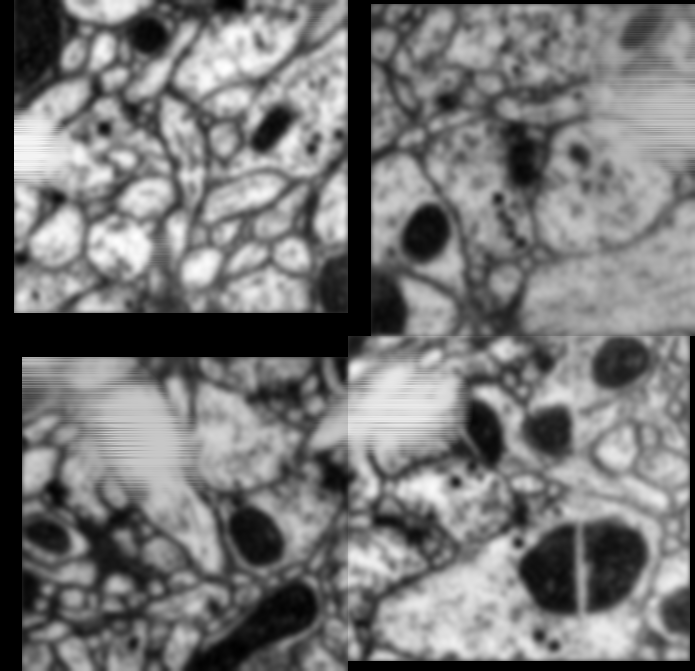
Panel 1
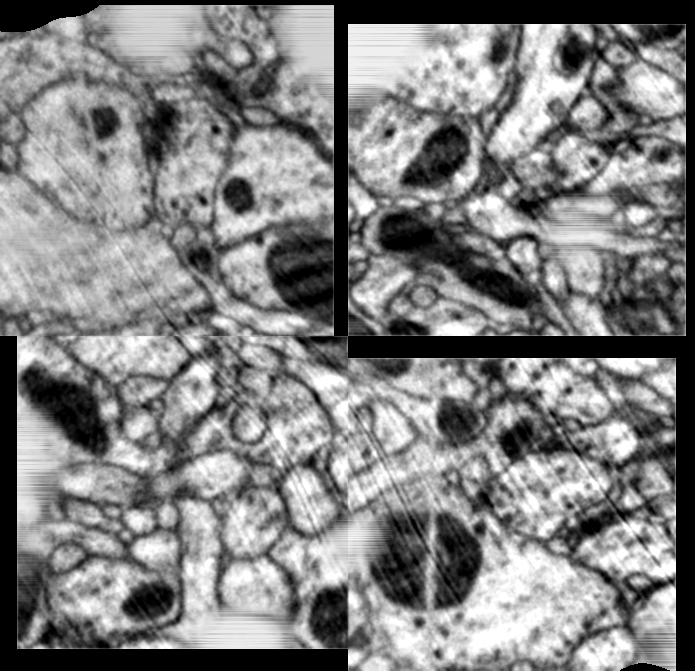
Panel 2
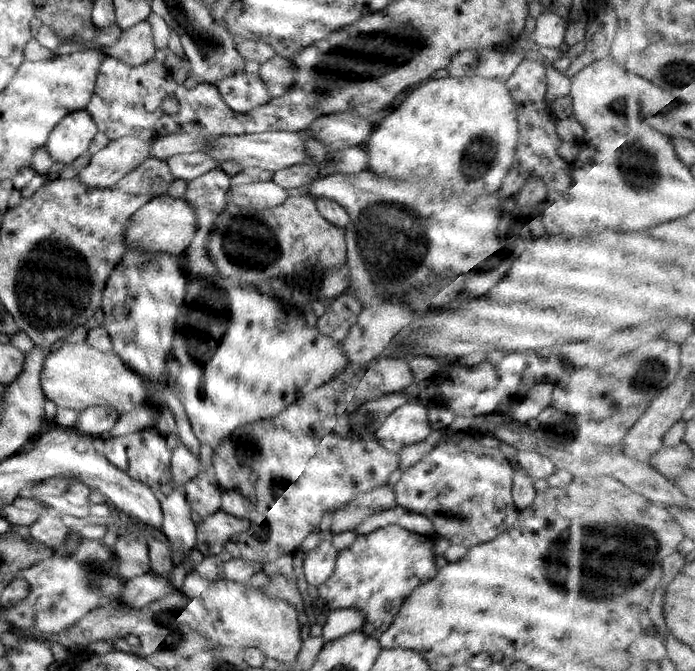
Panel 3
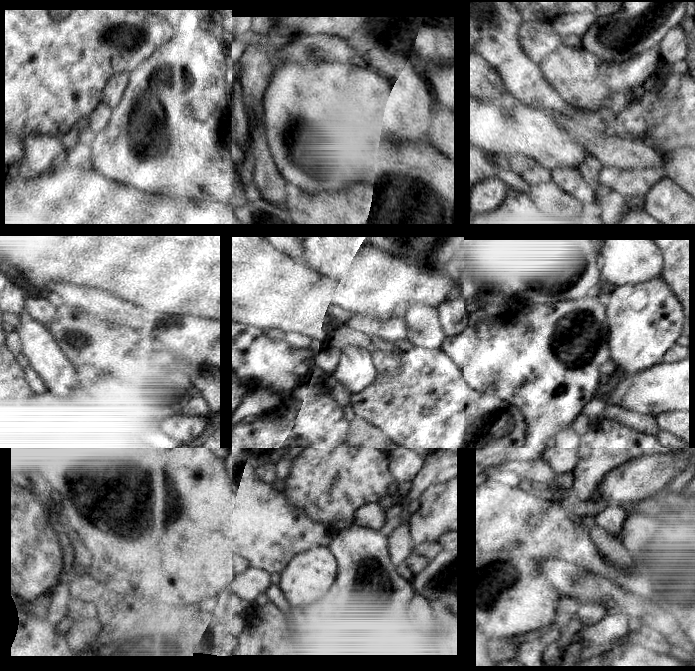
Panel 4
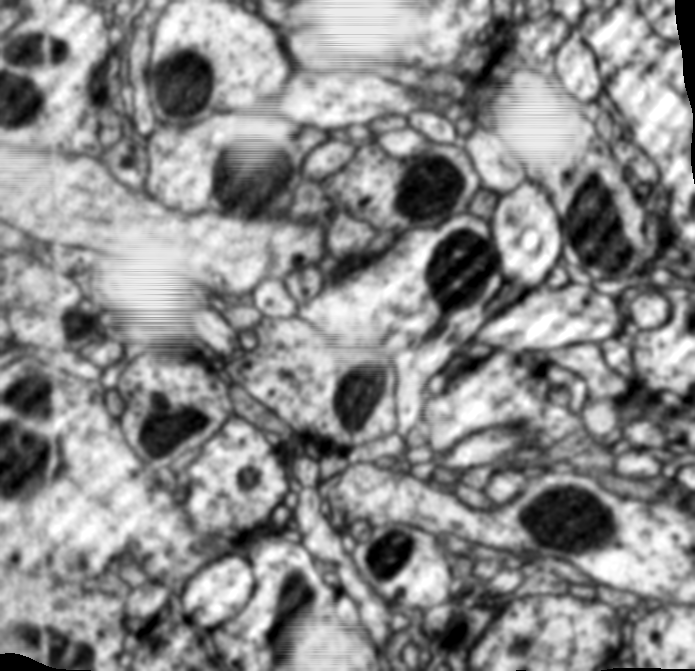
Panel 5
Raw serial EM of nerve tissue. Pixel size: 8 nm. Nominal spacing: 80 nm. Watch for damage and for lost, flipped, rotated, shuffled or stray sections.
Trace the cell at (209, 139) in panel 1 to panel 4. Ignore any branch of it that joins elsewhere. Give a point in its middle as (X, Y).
(539, 39)

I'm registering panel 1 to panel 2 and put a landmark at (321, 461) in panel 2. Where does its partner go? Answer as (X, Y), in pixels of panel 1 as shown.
(55, 196)

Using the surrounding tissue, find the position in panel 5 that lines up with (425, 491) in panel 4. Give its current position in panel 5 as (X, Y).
(330, 490)

